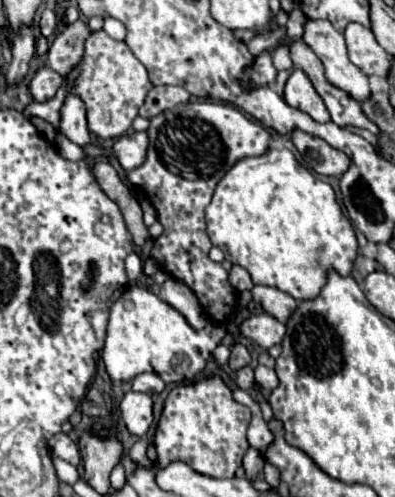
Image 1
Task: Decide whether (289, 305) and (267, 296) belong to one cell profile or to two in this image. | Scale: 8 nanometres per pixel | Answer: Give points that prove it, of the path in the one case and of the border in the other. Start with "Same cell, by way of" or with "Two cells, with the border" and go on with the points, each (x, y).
Same cell, by way of (279, 299)

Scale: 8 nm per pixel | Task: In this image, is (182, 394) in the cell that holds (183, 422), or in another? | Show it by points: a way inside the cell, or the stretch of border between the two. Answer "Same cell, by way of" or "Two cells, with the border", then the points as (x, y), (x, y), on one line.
Same cell, by way of (186, 410)

